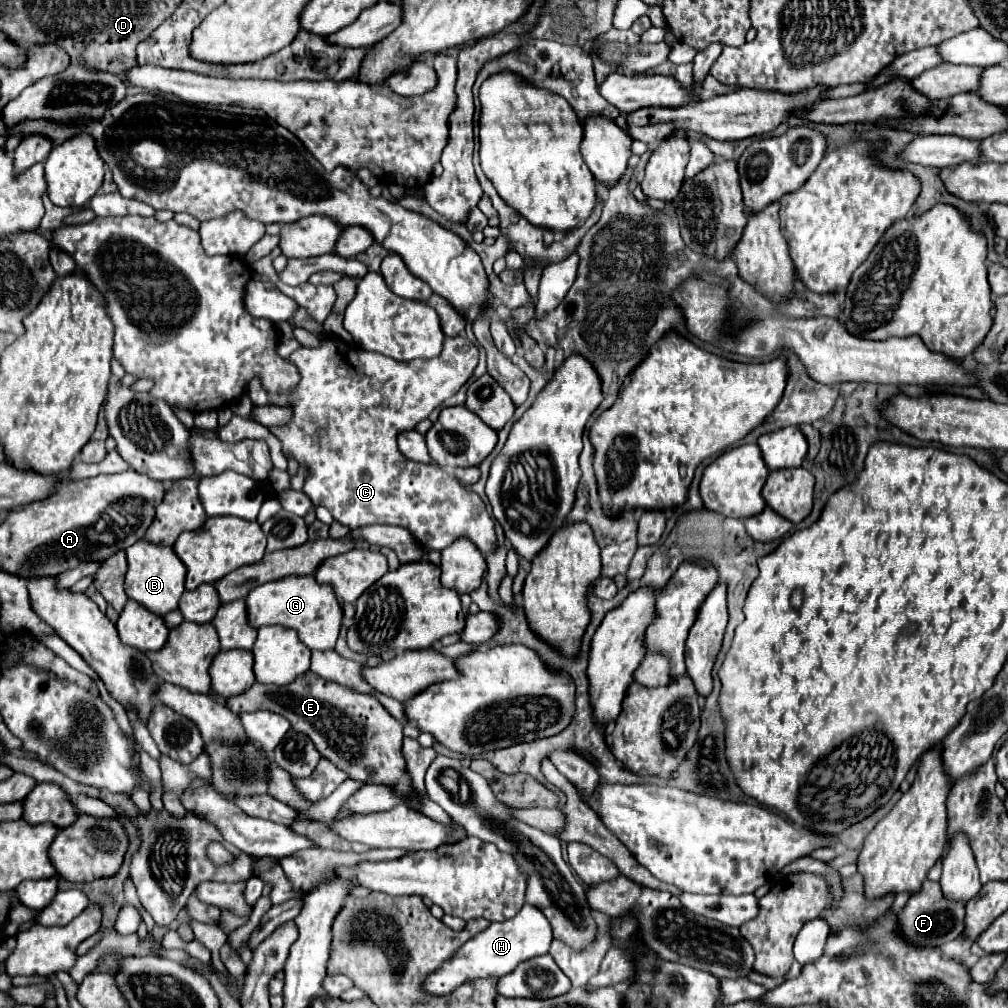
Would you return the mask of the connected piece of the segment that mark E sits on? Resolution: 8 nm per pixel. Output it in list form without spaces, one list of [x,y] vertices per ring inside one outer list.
[[[308,671],[306,675],[300,675],[282,687],[254,683],[248,691],[226,699],[226,707],[236,715],[258,709],[268,709],[284,715],[292,729],[306,733],[318,747],[320,755],[332,761],[350,779],[364,785],[386,785],[394,789],[394,793],[402,797],[410,809],[422,809],[402,755],[402,723],[396,721],[374,695],[358,693],[350,687],[326,681]]]

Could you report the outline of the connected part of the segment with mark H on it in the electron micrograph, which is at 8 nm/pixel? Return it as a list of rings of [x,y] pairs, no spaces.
[[[524,905],[512,919],[502,921],[502,923],[490,923],[488,929],[482,933],[476,933],[470,941],[466,941],[448,961],[438,967],[438,971],[430,973],[426,981],[422,983],[424,993],[442,997],[450,995],[454,989],[468,981],[476,979],[488,979],[488,977],[504,977],[512,973],[522,961],[528,961],[538,955],[546,955],[552,943],[552,931],[550,923],[544,919],[542,911],[538,911],[534,905]]]

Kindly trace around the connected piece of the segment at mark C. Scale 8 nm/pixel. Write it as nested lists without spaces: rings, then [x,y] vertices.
[[[324,335],[318,347],[300,347],[286,361],[296,365],[300,383],[290,393],[268,393],[268,403],[290,407],[292,419],[286,425],[268,429],[280,439],[284,457],[292,457],[308,469],[302,491],[312,499],[316,507],[326,507],[338,523],[350,529],[372,523],[404,527],[412,533],[418,545],[426,547],[426,551],[442,551],[458,537],[470,537],[482,555],[494,547],[494,523],[478,493],[464,489],[446,467],[404,459],[396,443],[396,437],[402,431],[410,431],[416,427],[416,423],[428,419],[428,415],[438,405],[456,395],[458,389],[472,377],[478,365],[478,347],[474,343],[462,335],[446,337],[444,349],[438,357],[404,363],[380,353],[364,351],[354,343],[344,343],[334,335]]]

